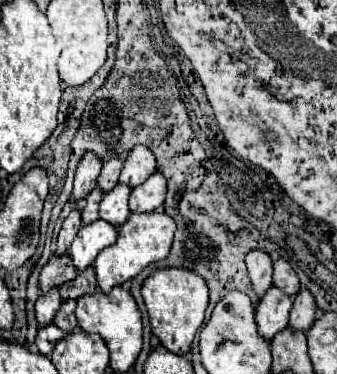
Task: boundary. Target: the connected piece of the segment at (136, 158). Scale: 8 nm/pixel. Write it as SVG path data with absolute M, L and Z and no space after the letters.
M135 145L125 159L119 181L135 187L135 185L141 185L155 171L157 171L155 155L149 151L149 147L147 145Z

